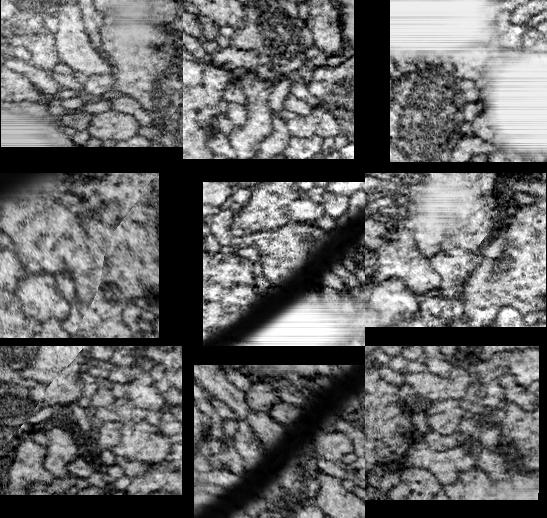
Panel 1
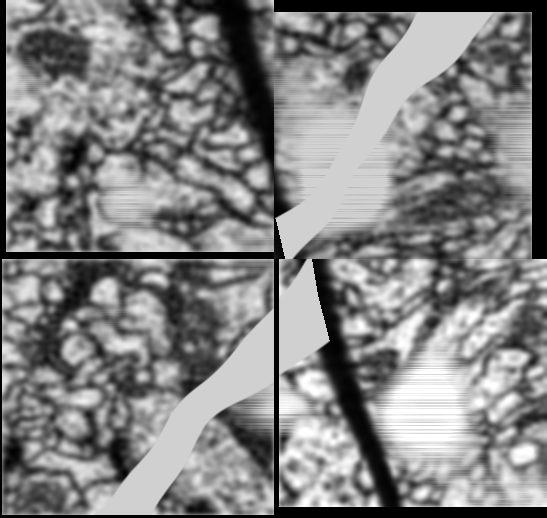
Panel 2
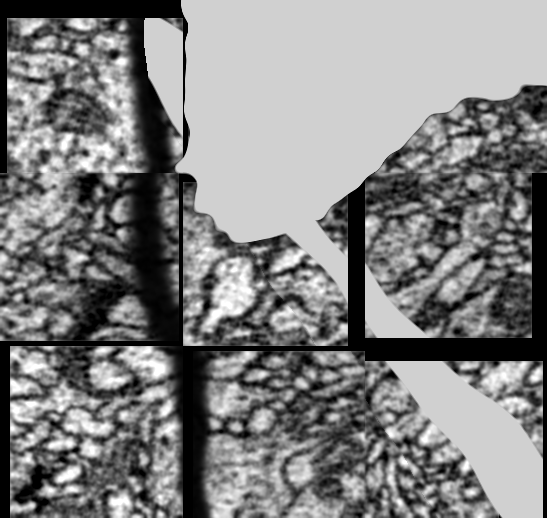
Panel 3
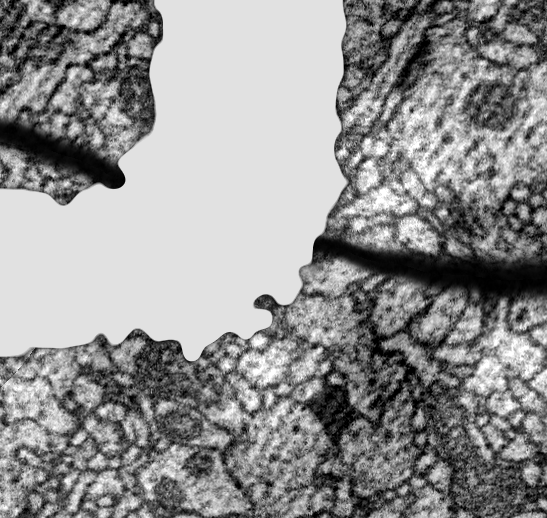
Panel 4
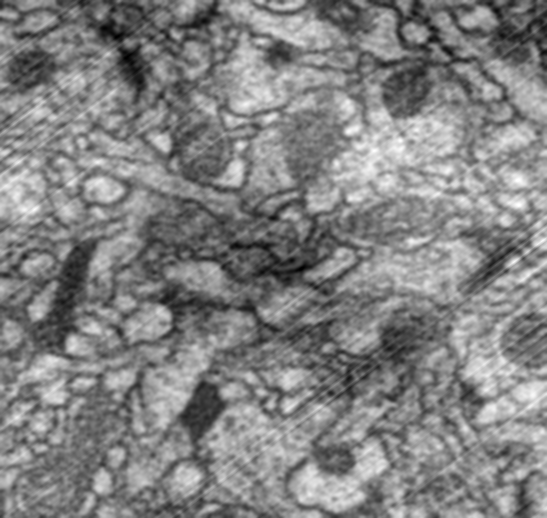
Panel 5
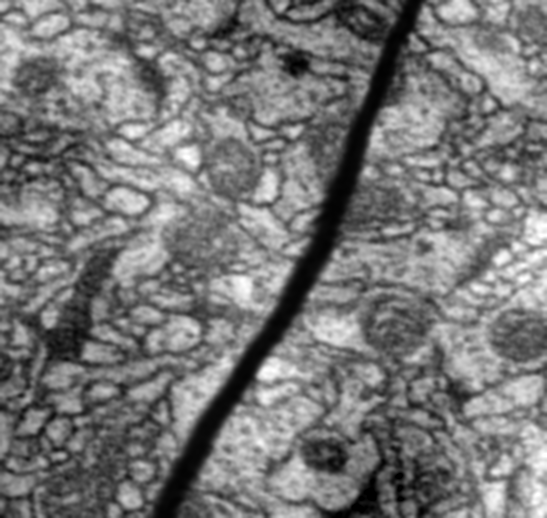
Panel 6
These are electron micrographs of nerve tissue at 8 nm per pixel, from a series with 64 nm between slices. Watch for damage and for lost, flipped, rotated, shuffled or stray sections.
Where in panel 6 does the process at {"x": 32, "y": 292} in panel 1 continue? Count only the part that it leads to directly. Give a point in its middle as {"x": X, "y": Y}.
{"x": 130, "y": 203}

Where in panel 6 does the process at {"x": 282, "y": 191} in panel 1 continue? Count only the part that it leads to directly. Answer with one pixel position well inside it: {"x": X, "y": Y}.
{"x": 363, "y": 32}

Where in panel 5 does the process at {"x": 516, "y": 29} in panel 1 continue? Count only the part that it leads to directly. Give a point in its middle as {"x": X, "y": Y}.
{"x": 435, "y": 54}

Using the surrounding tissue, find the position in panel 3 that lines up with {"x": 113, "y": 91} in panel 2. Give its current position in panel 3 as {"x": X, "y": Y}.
{"x": 133, "y": 151}

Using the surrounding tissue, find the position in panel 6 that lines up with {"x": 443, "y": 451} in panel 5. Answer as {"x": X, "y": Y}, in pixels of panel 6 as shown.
{"x": 431, "y": 446}

